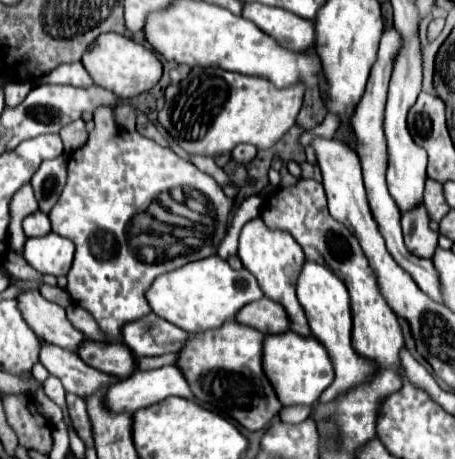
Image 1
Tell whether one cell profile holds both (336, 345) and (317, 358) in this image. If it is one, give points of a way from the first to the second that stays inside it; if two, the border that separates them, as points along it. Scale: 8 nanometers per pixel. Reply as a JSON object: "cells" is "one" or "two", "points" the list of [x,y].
{"cells":"two","points":[[311,335],[317,338],[327,349],[333,361],[335,371],[334,382],[327,388],[327,391],[323,392],[319,403]]}

